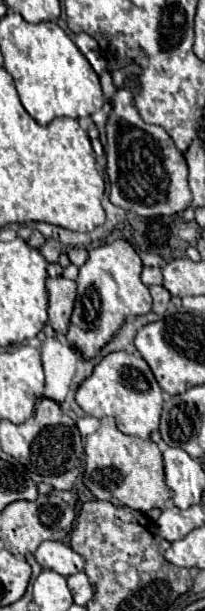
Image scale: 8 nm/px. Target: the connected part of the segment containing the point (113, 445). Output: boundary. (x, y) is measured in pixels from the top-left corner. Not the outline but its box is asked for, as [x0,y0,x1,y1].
[84,417,172,511]

